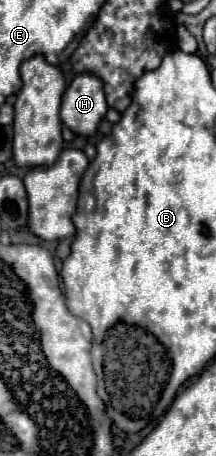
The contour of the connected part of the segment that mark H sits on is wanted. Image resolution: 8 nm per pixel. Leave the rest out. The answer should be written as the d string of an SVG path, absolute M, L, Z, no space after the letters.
M91 72L77 74L63 94L61 120L75 134L91 136L97 132L101 118L107 112L103 80Z

